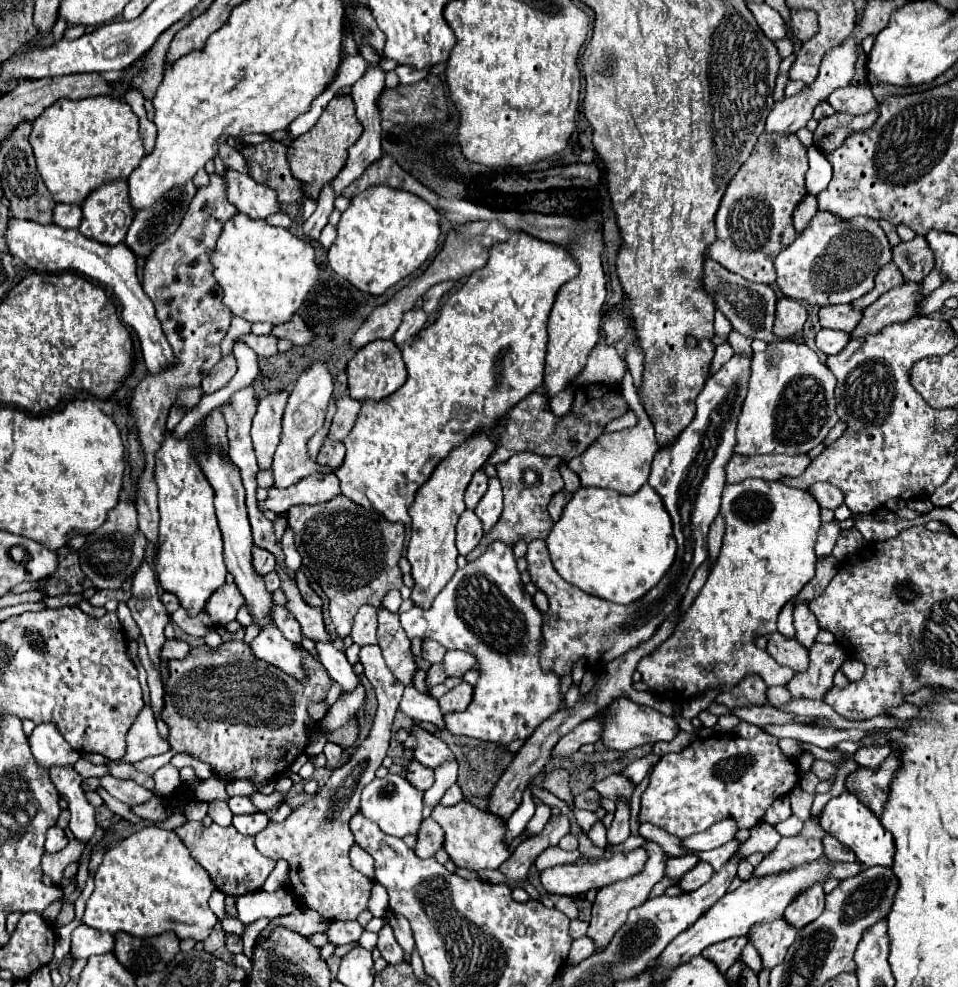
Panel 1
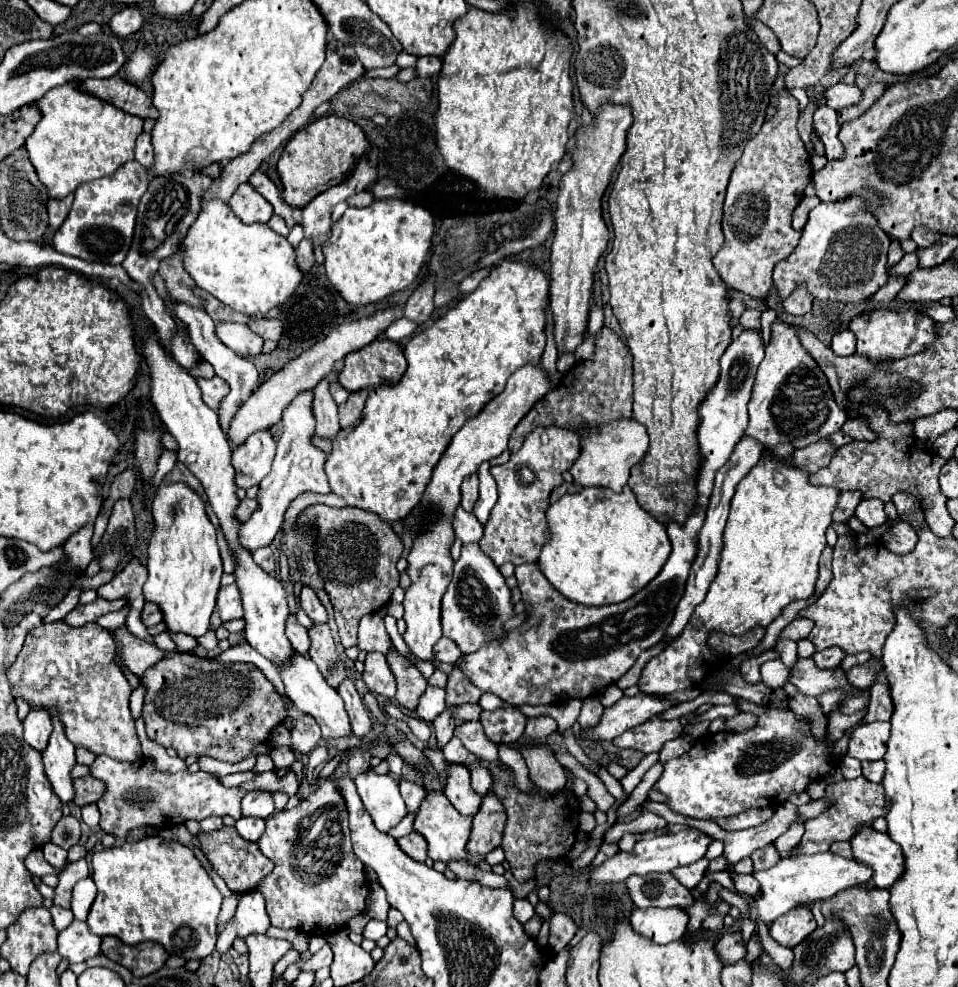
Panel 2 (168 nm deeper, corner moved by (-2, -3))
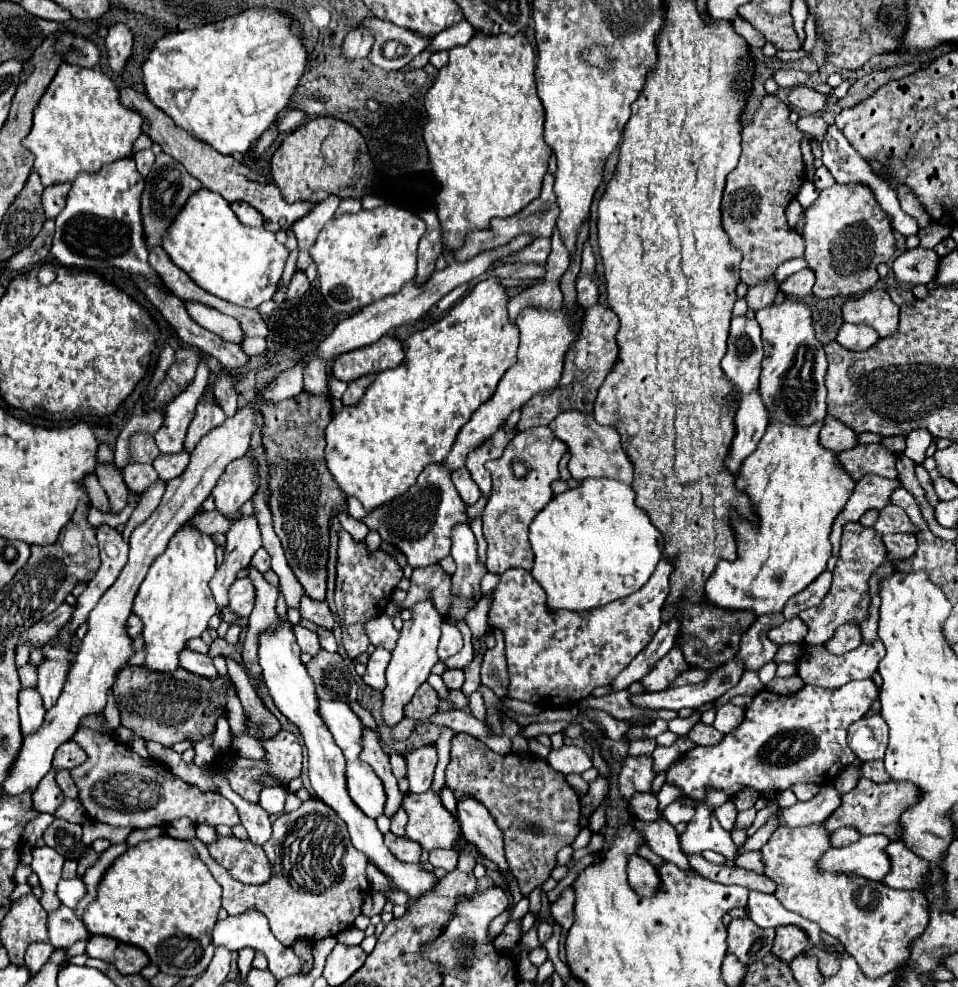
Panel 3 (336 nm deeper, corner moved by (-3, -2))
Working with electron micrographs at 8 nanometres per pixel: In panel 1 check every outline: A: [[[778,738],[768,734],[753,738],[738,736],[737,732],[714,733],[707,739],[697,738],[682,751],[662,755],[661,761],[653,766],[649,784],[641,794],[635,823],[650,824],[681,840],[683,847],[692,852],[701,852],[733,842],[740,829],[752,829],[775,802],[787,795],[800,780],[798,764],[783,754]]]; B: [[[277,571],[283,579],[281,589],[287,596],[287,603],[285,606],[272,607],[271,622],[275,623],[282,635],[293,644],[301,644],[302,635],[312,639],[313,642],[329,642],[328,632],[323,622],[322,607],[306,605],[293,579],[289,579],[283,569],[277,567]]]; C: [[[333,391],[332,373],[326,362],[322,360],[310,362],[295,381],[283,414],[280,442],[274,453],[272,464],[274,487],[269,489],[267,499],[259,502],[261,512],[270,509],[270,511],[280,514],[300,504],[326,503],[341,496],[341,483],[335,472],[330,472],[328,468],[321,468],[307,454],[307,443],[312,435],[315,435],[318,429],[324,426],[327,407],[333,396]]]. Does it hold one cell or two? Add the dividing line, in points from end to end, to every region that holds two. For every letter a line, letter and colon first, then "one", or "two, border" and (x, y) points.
A: two, border (740, 828), (739, 823), (733, 817), (726, 817), (714, 822), (705, 830), (681, 840)
B: two, border (284, 607), (300, 625), (302, 634)
C: two, border (329, 472), (312, 472), (288, 486), (274, 486)

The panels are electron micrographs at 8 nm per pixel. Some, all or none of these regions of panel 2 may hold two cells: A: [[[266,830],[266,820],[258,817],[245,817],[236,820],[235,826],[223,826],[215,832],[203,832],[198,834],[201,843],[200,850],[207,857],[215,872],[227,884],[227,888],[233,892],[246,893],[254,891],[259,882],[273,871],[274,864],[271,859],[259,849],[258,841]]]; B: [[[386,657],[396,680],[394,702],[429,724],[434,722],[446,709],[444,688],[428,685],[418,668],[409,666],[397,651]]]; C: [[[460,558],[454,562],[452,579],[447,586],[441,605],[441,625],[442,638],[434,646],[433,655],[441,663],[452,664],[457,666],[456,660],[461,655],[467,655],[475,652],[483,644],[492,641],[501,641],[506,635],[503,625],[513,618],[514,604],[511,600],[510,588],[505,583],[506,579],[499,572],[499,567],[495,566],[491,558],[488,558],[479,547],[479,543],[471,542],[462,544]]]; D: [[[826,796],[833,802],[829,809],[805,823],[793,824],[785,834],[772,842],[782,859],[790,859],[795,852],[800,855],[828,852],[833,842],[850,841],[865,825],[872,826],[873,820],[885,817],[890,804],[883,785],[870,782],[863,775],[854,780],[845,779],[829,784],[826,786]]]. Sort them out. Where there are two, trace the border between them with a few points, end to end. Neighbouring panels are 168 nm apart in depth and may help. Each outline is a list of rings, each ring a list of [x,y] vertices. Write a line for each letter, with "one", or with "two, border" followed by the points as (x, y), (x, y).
A: two, border (234, 827), (245, 839), (257, 843)
B: two, border (428, 685), (420, 696), (414, 714)
C: two, border (442, 636), (448, 637), (462, 654)
D: two, border (804, 823), (804, 831), (798, 843), (797, 851)

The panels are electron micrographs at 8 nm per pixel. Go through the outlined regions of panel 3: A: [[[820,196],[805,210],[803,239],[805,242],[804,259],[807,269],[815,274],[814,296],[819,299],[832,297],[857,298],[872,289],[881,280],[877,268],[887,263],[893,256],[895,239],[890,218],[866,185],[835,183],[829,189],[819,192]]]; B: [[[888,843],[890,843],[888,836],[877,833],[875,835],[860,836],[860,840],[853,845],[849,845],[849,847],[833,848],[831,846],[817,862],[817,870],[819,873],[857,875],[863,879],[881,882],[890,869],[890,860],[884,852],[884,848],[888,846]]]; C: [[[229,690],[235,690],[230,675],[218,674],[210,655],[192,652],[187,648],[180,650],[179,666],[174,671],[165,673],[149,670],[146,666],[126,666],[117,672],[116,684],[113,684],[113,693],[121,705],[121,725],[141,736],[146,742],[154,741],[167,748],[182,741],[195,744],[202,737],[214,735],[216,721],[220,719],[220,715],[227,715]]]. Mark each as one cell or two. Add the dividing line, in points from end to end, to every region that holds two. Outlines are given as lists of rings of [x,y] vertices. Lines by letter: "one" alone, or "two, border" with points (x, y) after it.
A: one
B: one
C: two, border (178, 666), (196, 674), (209, 677), (219, 674)

